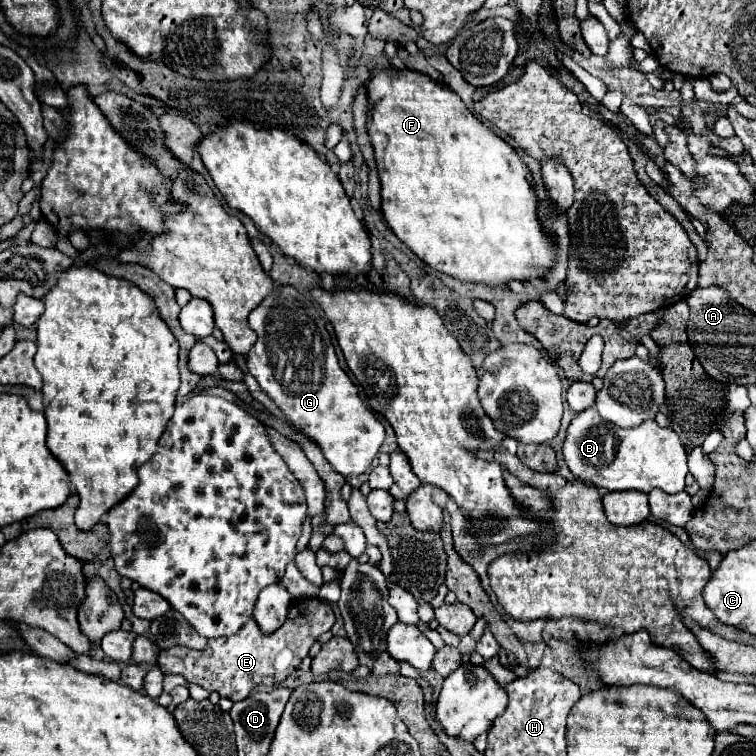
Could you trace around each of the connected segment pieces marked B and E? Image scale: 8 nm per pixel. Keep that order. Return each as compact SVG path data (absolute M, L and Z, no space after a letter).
M594 407L572 419L562 455L578 479L608 491L634 489L650 493L658 487L666 493L680 493L684 491L684 479L688 475L688 453L672 427L660 427L656 421L646 421L632 429L614 427L614 423L606 423Z
M318 597L294 601L288 609L288 617L274 633L264 633L254 619L248 619L242 629L230 637L208 639L204 651L188 647L170 647L160 653L158 665L164 673L178 673L188 683L196 683L206 691L218 691L220 697L242 701L256 685L276 685L298 669L308 655L312 643L334 625L334 611Z

